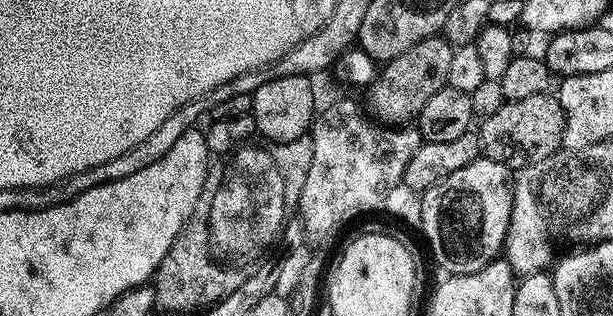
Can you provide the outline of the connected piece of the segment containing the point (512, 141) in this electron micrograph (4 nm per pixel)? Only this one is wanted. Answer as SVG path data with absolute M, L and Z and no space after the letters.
M542 93L518 101L506 101L500 110L483 118L479 125L477 137L481 154L502 163L509 170L519 171L557 154L563 142L564 112L557 96Z

